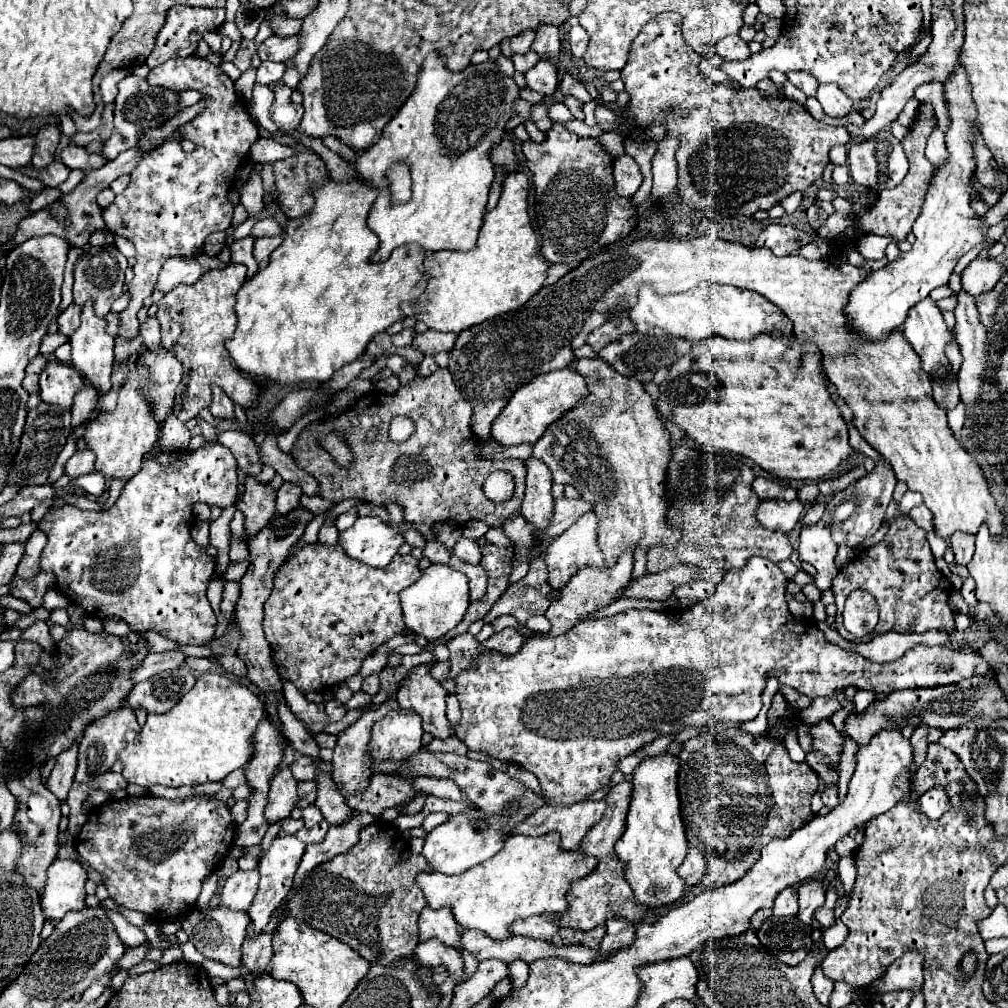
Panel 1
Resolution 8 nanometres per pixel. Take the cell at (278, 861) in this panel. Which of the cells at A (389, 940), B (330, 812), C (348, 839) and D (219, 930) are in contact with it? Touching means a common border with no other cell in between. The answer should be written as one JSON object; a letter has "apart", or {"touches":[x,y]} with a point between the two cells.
{"A":{"touches":[283,901]},"B":"apart","C":{"touches":[298,866]},"D":{"touches":[249,918]}}

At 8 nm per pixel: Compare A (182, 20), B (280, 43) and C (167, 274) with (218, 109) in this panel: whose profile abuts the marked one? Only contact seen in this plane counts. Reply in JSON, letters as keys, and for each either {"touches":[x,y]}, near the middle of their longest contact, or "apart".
{"A":{"touches":[174,58]},"B":"apart","C":{"touches":[172,256]}}

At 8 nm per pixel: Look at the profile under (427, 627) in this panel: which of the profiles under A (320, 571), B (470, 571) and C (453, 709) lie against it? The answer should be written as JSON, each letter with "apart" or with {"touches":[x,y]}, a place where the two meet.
{"A":{"touches":[400,600]},"B":{"touches":[465,576]},"C":"apart"}

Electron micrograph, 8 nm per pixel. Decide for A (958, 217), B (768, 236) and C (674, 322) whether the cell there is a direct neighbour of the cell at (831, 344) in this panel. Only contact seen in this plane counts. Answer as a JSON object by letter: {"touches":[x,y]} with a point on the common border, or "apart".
{"A":{"touches":[847,319]},"B":{"touches":[772,252]},"C":{"touches":[716,284]}}

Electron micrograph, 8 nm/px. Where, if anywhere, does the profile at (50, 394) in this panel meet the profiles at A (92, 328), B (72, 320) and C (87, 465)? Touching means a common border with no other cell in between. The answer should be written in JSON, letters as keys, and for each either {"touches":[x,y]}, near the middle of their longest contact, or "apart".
{"A":{"touches":[78,371]},"B":"apart","C":"apart"}

